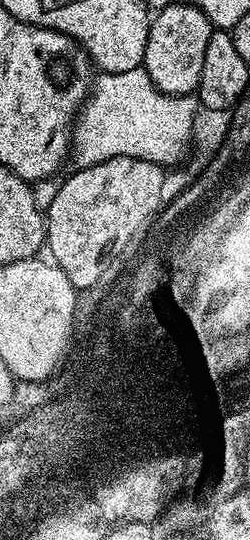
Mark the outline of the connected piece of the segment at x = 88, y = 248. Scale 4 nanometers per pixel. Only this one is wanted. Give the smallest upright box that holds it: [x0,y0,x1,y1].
[47,156,166,286]

